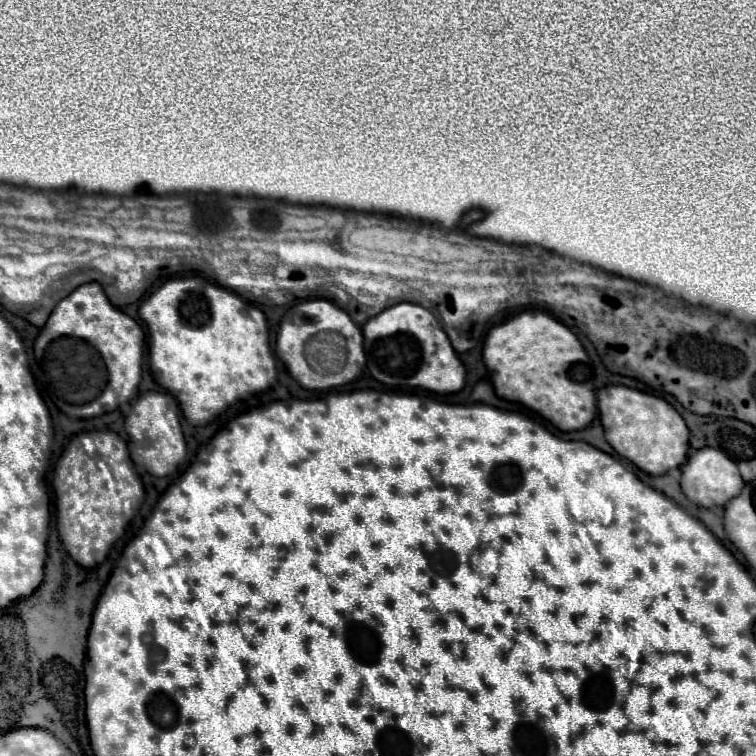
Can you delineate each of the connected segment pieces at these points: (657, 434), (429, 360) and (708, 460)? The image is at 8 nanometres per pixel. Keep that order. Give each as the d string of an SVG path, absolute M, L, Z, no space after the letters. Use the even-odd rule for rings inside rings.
M609 385L599 389L597 401L605 439L621 457L633 461L639 469L651 475L663 475L685 461L689 429L681 415L665 399L623 385Z
M397 303L363 325L369 373L393 387L423 387L435 393L457 393L465 385L465 367L433 313L415 303Z
M703 447L695 451L695 455L691 455L687 463L681 467L681 489L687 495L687 499L691 499L701 507L719 507L719 505L723 507L729 499L741 493L741 487L743 479L739 475L737 465L719 449Z

